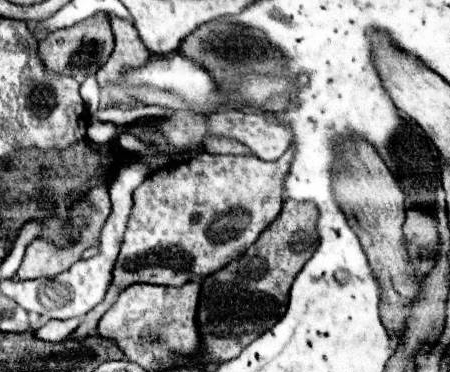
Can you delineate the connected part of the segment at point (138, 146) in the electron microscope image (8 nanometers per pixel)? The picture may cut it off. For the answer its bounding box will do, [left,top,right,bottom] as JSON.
[119,132,155,156]

